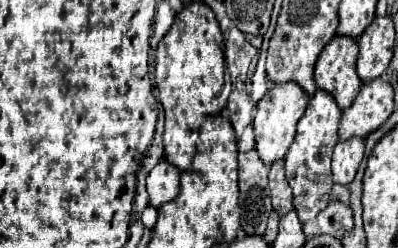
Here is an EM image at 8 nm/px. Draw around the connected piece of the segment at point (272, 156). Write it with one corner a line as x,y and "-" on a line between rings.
272,84
272,88
266,92
266,96
256,106
254,116
254,132
256,132
256,150
258,156
264,160
264,164
272,164
274,160
282,160
288,152
294,136
296,136
296,124
300,116
304,114
308,104
306,92
298,88
298,84

